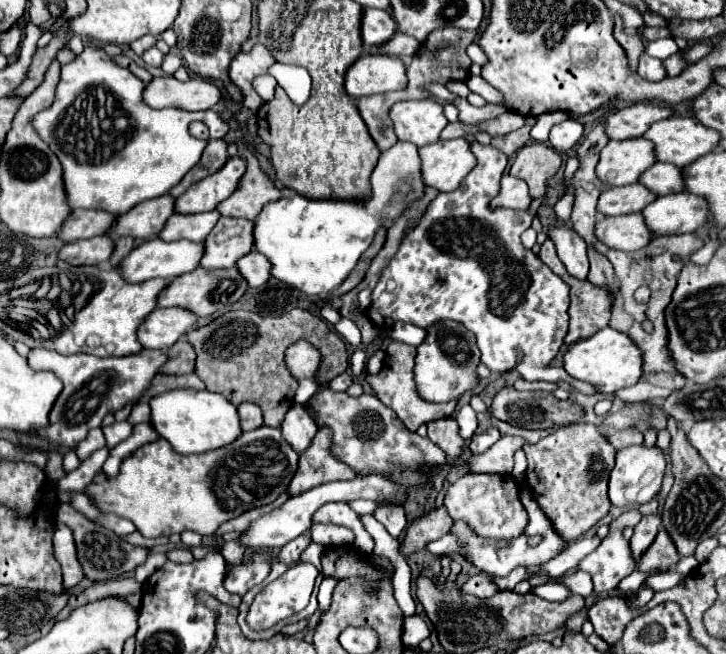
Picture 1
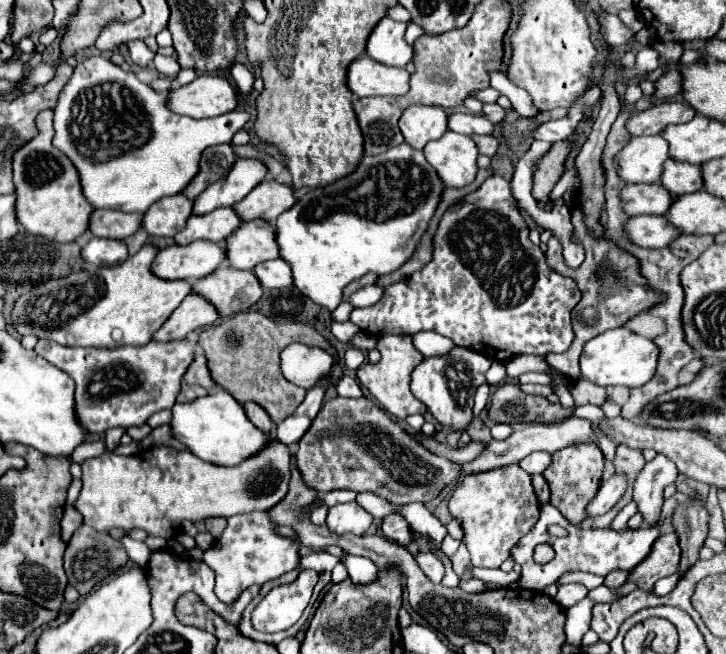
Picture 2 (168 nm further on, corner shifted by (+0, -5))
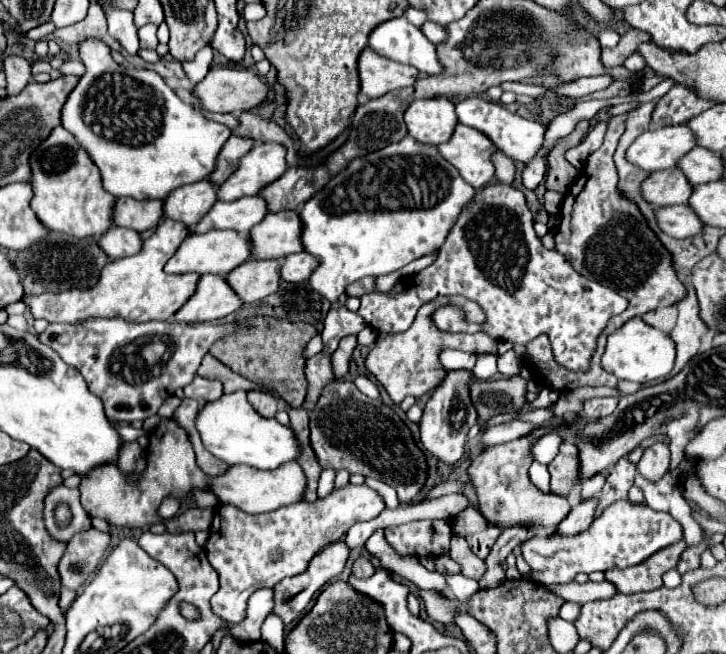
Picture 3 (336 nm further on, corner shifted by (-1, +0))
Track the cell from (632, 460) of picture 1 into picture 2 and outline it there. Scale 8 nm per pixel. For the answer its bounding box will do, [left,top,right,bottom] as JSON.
[587,474,627,520]

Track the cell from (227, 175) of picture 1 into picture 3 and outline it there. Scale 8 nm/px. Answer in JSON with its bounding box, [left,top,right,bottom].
[218,143,286,201]

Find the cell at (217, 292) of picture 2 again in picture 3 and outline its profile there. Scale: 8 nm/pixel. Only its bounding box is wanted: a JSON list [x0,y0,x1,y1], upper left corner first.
[226,261,280,303]

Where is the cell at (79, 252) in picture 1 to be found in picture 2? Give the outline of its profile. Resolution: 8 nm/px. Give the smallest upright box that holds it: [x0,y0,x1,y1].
[81,238,127,264]

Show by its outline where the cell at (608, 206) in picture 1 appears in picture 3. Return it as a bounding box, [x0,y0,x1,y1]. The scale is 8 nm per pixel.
[642,167,692,207]

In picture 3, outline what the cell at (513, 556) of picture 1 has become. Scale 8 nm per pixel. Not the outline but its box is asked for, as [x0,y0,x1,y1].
[522,501,682,585]

